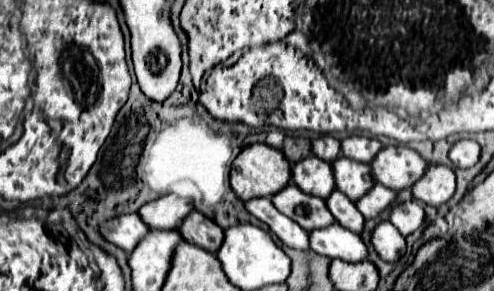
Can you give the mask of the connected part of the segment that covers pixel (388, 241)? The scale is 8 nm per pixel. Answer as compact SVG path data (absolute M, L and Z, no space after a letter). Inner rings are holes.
M381 222L371 238L377 254L385 260L385 262L397 262L401 258L401 254L407 248L405 236L401 232L397 232L395 226L391 226L391 222Z

